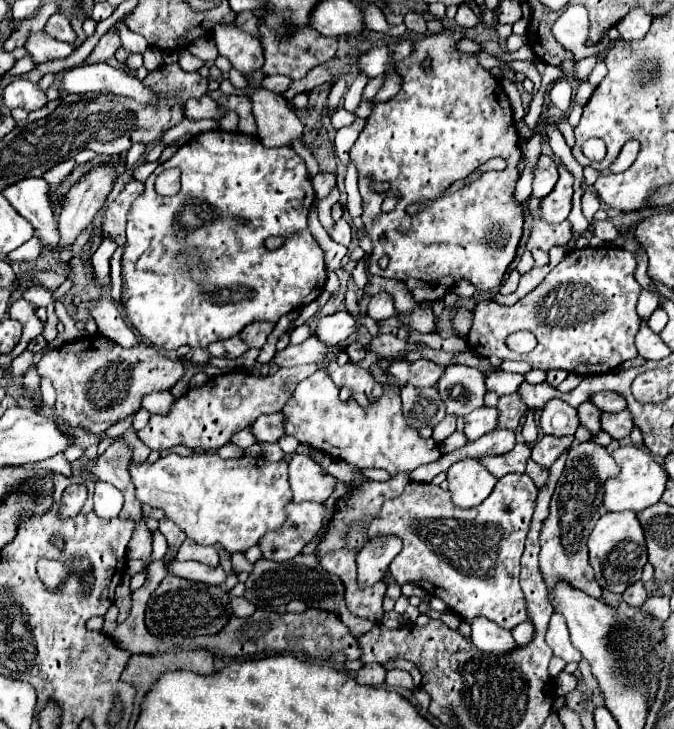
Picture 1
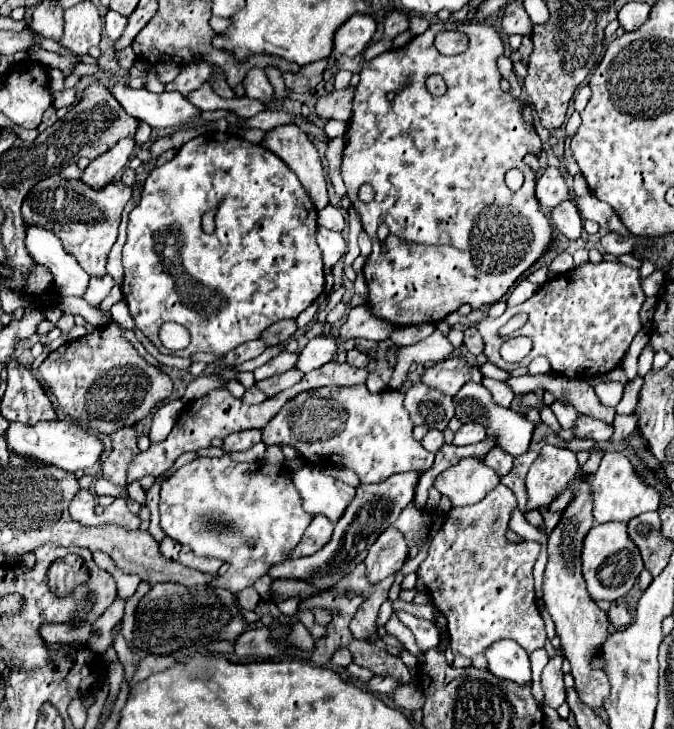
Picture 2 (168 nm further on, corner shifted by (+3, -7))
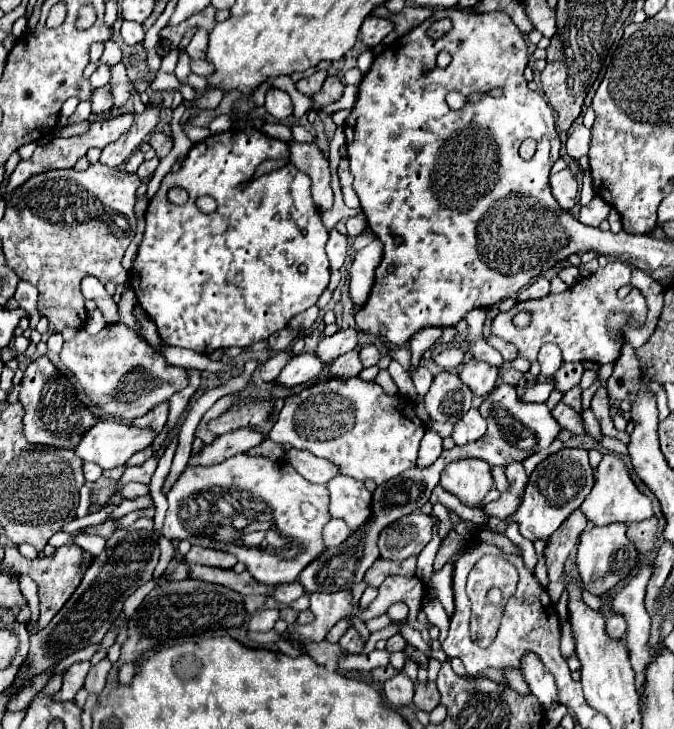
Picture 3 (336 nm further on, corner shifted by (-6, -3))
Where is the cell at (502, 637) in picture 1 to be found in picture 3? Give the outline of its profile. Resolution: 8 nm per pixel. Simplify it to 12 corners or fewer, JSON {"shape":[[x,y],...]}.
{"shape":[[534,652],[520,660],[530,692],[548,708],[556,700],[554,676]]}

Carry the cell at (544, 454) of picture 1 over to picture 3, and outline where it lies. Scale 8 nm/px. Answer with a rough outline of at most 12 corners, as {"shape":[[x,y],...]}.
{"shape":[[562,448],[530,474],[512,520],[548,540],[594,486],[588,450]]}

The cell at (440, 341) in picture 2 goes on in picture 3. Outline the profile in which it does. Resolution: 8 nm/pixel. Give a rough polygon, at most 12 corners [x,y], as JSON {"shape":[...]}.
{"shape":[[484,312],[466,314],[466,350],[477,360],[501,367],[504,359],[482,335]]}

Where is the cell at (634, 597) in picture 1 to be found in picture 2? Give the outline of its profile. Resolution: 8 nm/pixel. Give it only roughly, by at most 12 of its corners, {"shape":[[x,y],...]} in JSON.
{"shape":[[615,604],[607,612],[615,628],[627,626],[633,620],[625,604]]}

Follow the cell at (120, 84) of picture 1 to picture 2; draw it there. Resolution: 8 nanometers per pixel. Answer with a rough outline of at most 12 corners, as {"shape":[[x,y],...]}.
{"shape":[[119,82],[129,116],[151,128],[183,128],[201,112],[179,92],[153,94]]}

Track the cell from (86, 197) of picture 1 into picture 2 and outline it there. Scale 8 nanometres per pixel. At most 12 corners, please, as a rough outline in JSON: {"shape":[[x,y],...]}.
{"shape":[[135,138],[119,140],[97,156],[81,180],[103,188],[121,172],[135,148]]}

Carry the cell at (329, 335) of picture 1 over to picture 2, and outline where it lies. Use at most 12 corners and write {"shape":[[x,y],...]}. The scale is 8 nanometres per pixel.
{"shape":[[317,336],[301,350],[295,368],[307,374],[333,360],[333,336]]}

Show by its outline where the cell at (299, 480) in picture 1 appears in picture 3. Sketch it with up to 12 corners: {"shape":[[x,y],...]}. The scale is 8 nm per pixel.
{"shape":[[360,480],[328,482],[332,518],[352,530],[368,520],[372,494]]}

